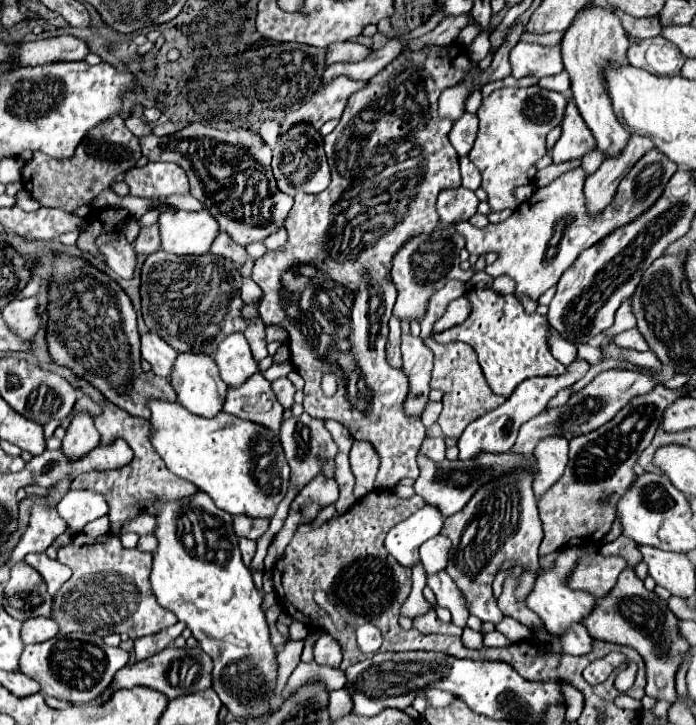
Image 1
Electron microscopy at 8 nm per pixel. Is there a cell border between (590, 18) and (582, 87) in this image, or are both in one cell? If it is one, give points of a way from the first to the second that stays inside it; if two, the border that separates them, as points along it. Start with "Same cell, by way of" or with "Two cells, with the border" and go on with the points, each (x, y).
Same cell, by way of (582, 53)

